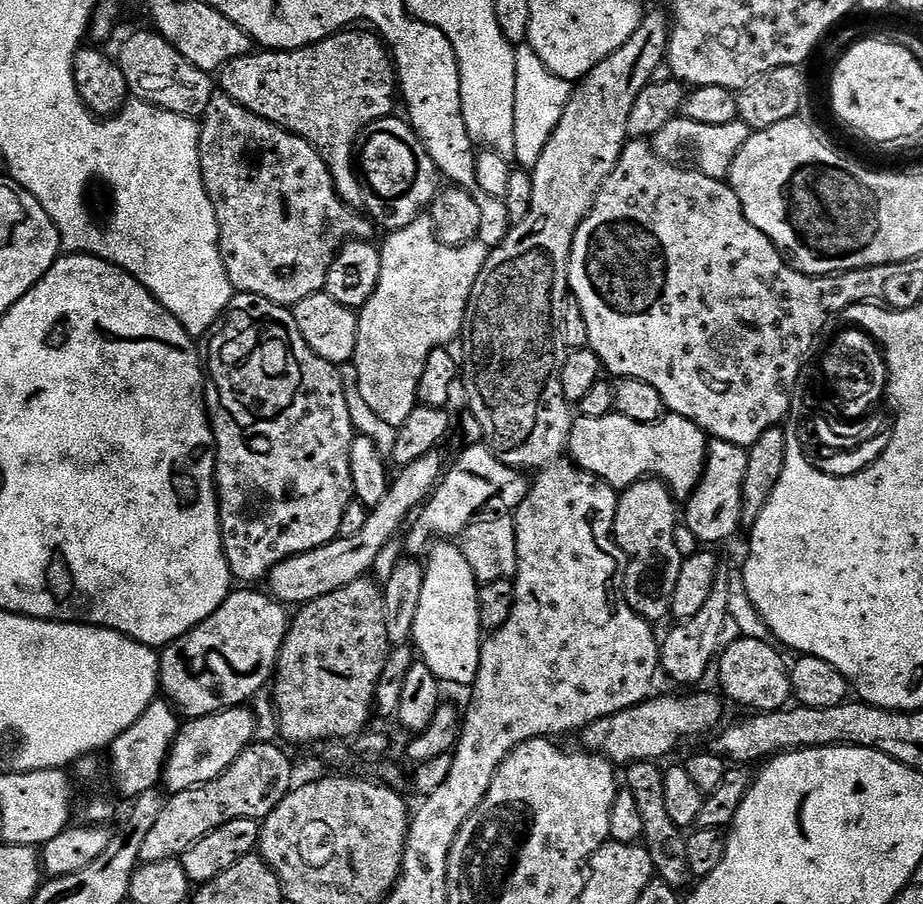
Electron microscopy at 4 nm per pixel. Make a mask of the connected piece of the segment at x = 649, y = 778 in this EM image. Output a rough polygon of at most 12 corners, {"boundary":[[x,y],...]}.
{"boundary":[[627,765],[643,843],[655,873],[682,888],[692,878],[687,835],[666,810],[665,769]]}

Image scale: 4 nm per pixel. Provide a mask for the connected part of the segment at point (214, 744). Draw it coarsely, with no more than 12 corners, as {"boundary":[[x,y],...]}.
{"boundary":[[251,707],[188,720],[163,783],[218,778],[257,739]]}

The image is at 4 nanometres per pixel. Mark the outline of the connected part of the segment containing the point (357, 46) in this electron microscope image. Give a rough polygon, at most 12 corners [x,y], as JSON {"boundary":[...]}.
{"boundary":[[375,31],[253,50],[218,73],[246,110],[309,140],[341,196],[398,108]]}

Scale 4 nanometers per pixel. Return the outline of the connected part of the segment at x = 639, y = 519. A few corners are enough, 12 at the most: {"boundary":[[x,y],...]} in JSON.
{"boundary":[[645,478],[619,493],[612,534],[624,596],[649,622],[672,616],[685,562],[678,500]]}

